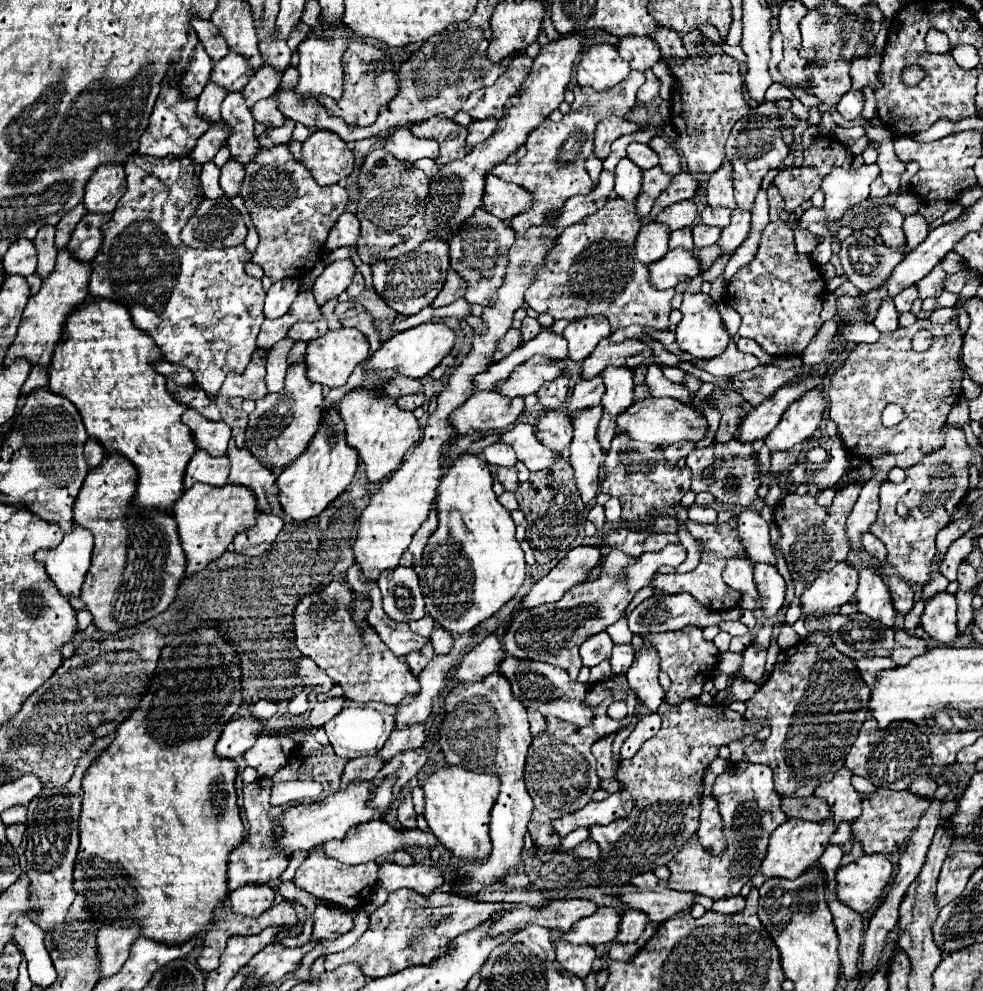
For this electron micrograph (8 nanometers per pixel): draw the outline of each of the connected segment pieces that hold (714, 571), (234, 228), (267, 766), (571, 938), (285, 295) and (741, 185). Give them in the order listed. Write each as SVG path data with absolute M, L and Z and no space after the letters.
M731 518L723 524L697 524L687 520L685 522L687 530L691 532L691 536L695 540L699 540L703 544L703 558L699 562L699 566L693 572L687 574L655 574L653 580L649 582L653 586L653 594L659 596L669 596L669 594L681 594L681 592L689 592L699 604L703 604L705 608L713 610L713 612L725 612L725 610L733 610L739 606L739 594L733 592L723 580L721 580L721 572L723 572L723 564L725 560L729 560L731 556L739 556L743 554L743 546L739 544L739 536L737 536L737 520Z
M229 198L203 200L195 216L181 232L183 244L191 248L227 248L245 242L247 224Z
M263 734L251 746L251 750L245 752L245 762L247 766L255 768L261 778L273 778L275 772L287 764L287 756L283 754L281 744L275 736Z
M597 908L595 914L579 920L567 936L561 934L563 940L571 944L609 944L615 940L619 932L619 920L621 920L621 910L617 908Z
M279 280L279 284L273 284L265 298L263 316L269 320L275 320L275 318L281 318L283 314L287 314L291 302L297 296L297 290L299 290L297 280Z
M765 102L765 104L757 106L757 108L753 108L731 130L731 136L727 140L725 150L727 150L727 160L733 166L735 200L737 200L737 206L741 210L747 210L747 212L753 210L755 196L757 196L757 192L761 188L763 178L767 176L765 172L783 166L783 160L789 154L789 146L783 142L783 132L793 130L793 124L797 124L797 122L799 120L789 110L781 110L781 108L777 108L777 104Z

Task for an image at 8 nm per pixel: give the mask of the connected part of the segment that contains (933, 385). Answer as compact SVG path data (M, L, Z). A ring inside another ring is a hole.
M917 320L913 326L909 328L897 328L891 334L881 334L881 338L875 344L857 344L851 352L847 362L843 364L843 368L839 368L833 374L833 380L829 382L829 418L837 424L839 428L839 436L849 452L849 456L853 458L861 458L861 460L873 460L879 458L881 454L889 452L897 458L897 466L899 468L909 468L913 464L919 462L921 454L929 454L935 452L943 446L943 426L947 420L947 414L955 402L953 396L961 394L961 368L957 364L957 352L961 350L961 334L959 334L959 326L955 322L949 324L933 324L931 320ZM917 328L925 328L927 332L931 332L931 346L925 352L915 352L911 348L911 340L917 332ZM887 404L899 404L903 406L907 418L895 426L895 428L885 428L881 424L881 412L885 410Z

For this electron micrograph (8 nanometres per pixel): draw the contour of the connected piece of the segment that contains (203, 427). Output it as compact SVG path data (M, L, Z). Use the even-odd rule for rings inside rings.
M191 408L185 410L181 420L183 424L189 426L199 450L205 450L209 456L225 456L227 444L231 438L231 430L223 422L211 422L199 416L199 412Z

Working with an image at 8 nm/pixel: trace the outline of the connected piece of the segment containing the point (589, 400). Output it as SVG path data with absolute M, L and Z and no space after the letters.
M601 376L589 378L589 380L579 380L573 386L571 400L565 406L565 412L567 412L569 420L573 420L579 410L587 410L587 408L597 406L601 402L601 396L603 396L603 380L601 380Z

